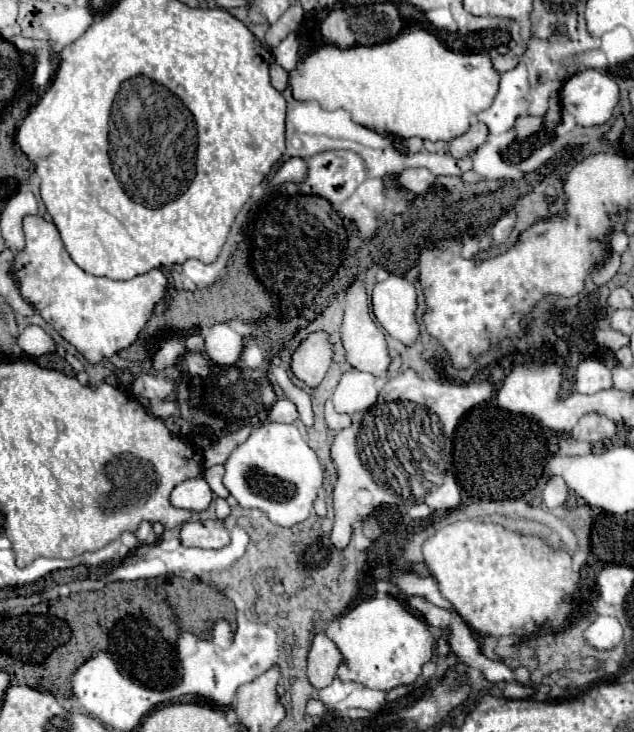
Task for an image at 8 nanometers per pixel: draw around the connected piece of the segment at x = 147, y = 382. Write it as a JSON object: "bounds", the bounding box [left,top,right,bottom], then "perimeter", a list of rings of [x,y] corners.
{"bounds":[131,374,173,400],"perimeter":[[[139,374],[139,378],[133,382],[131,392],[135,398],[167,400],[173,394],[173,382],[153,374]]]}

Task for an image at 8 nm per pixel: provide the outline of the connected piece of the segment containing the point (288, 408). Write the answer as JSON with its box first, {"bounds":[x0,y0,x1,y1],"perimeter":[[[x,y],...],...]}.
{"bounds":[267,400,299,424],"perimeter":[[[281,400],[281,402],[275,402],[267,414],[267,422],[285,422],[285,424],[293,424],[295,420],[299,418],[297,414],[297,408],[291,400]]]}

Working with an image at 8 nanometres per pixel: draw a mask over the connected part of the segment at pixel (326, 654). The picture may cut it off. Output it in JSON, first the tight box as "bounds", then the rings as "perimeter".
{"bounds":[307,634,341,688],"perimeter":[[[317,634],[309,650],[309,664],[307,664],[309,682],[315,688],[329,686],[337,674],[339,662],[341,652],[337,650],[337,646],[325,634]]]}

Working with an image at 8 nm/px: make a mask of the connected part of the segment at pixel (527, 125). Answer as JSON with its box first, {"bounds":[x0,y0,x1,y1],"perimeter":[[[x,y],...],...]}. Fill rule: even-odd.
{"bounds":[515,116,543,138],"perimeter":[[[523,116],[515,122],[515,130],[517,130],[517,138],[527,138],[533,132],[539,132],[543,128],[543,120],[541,118],[529,118]]]}

